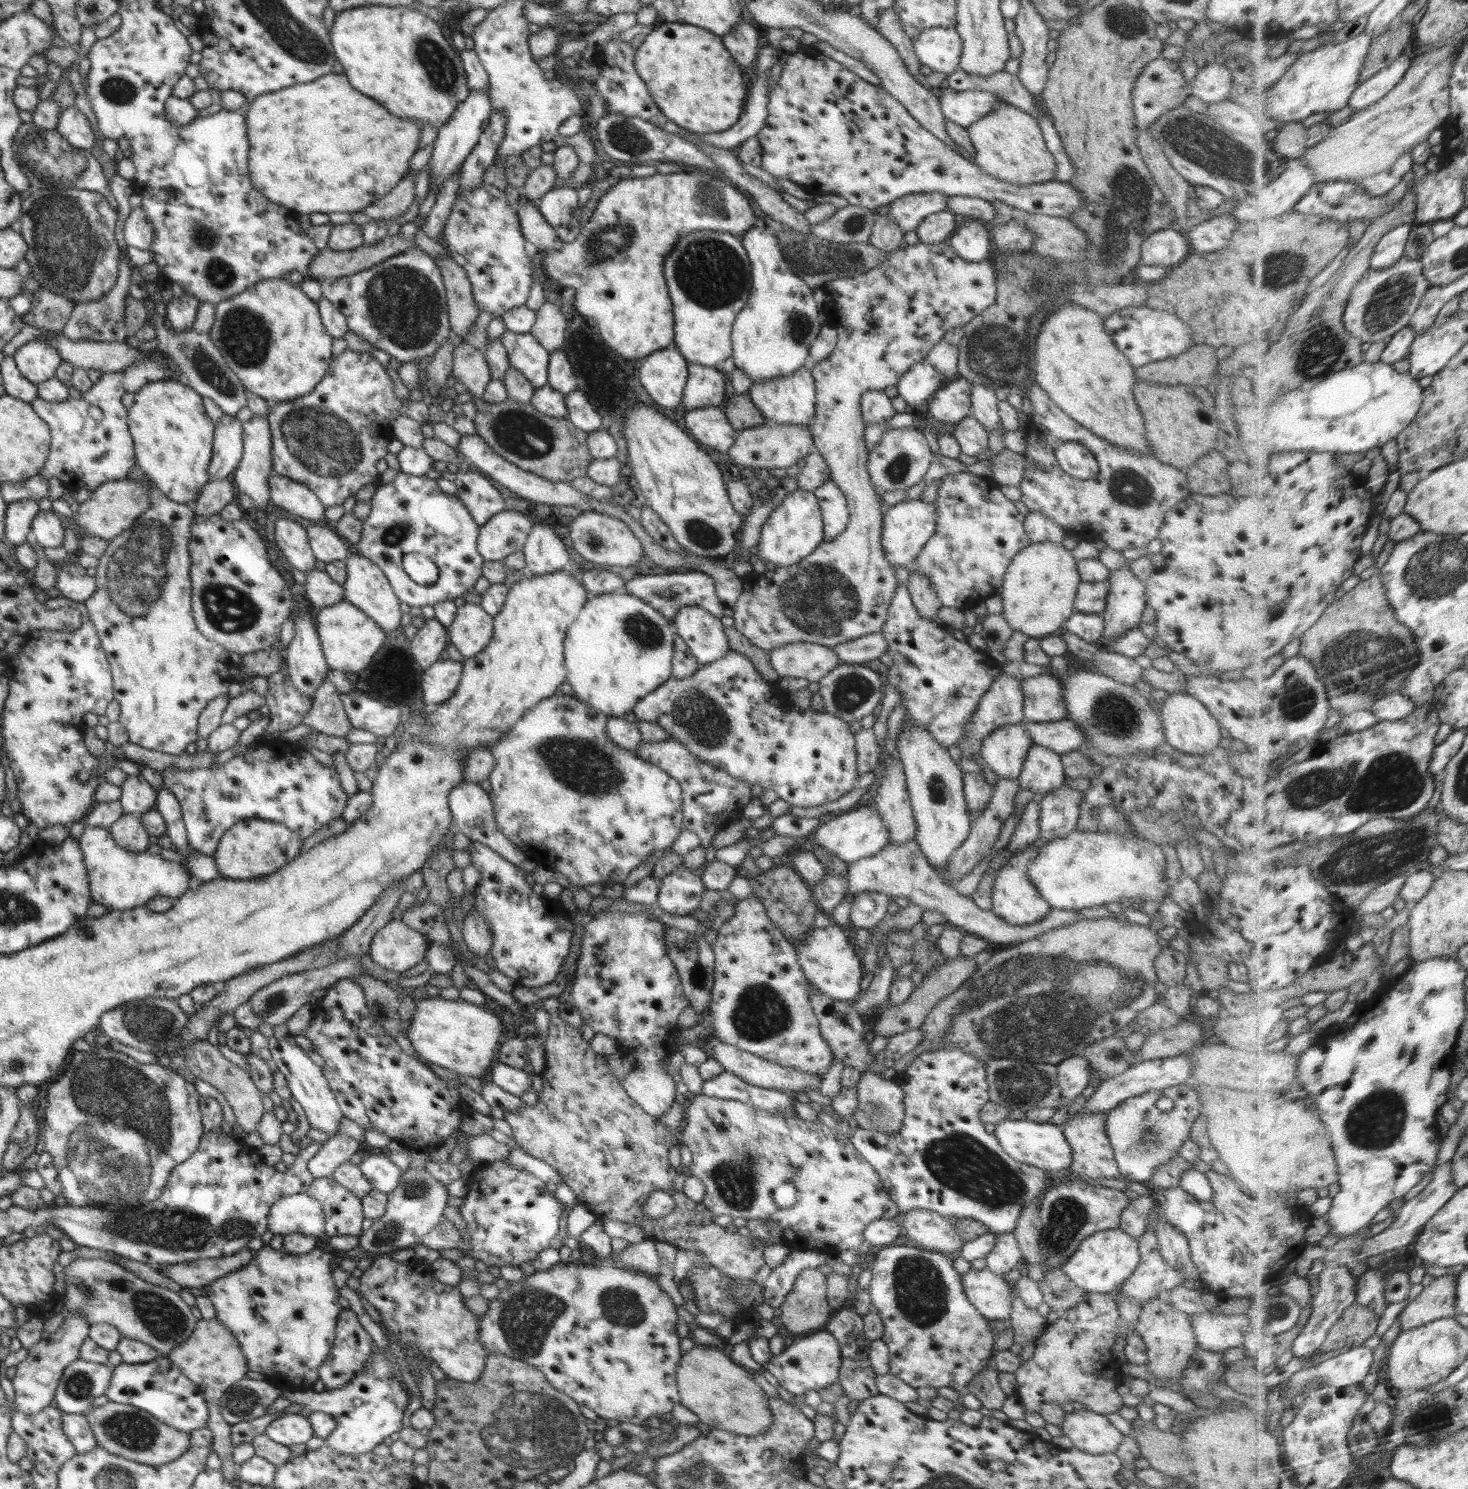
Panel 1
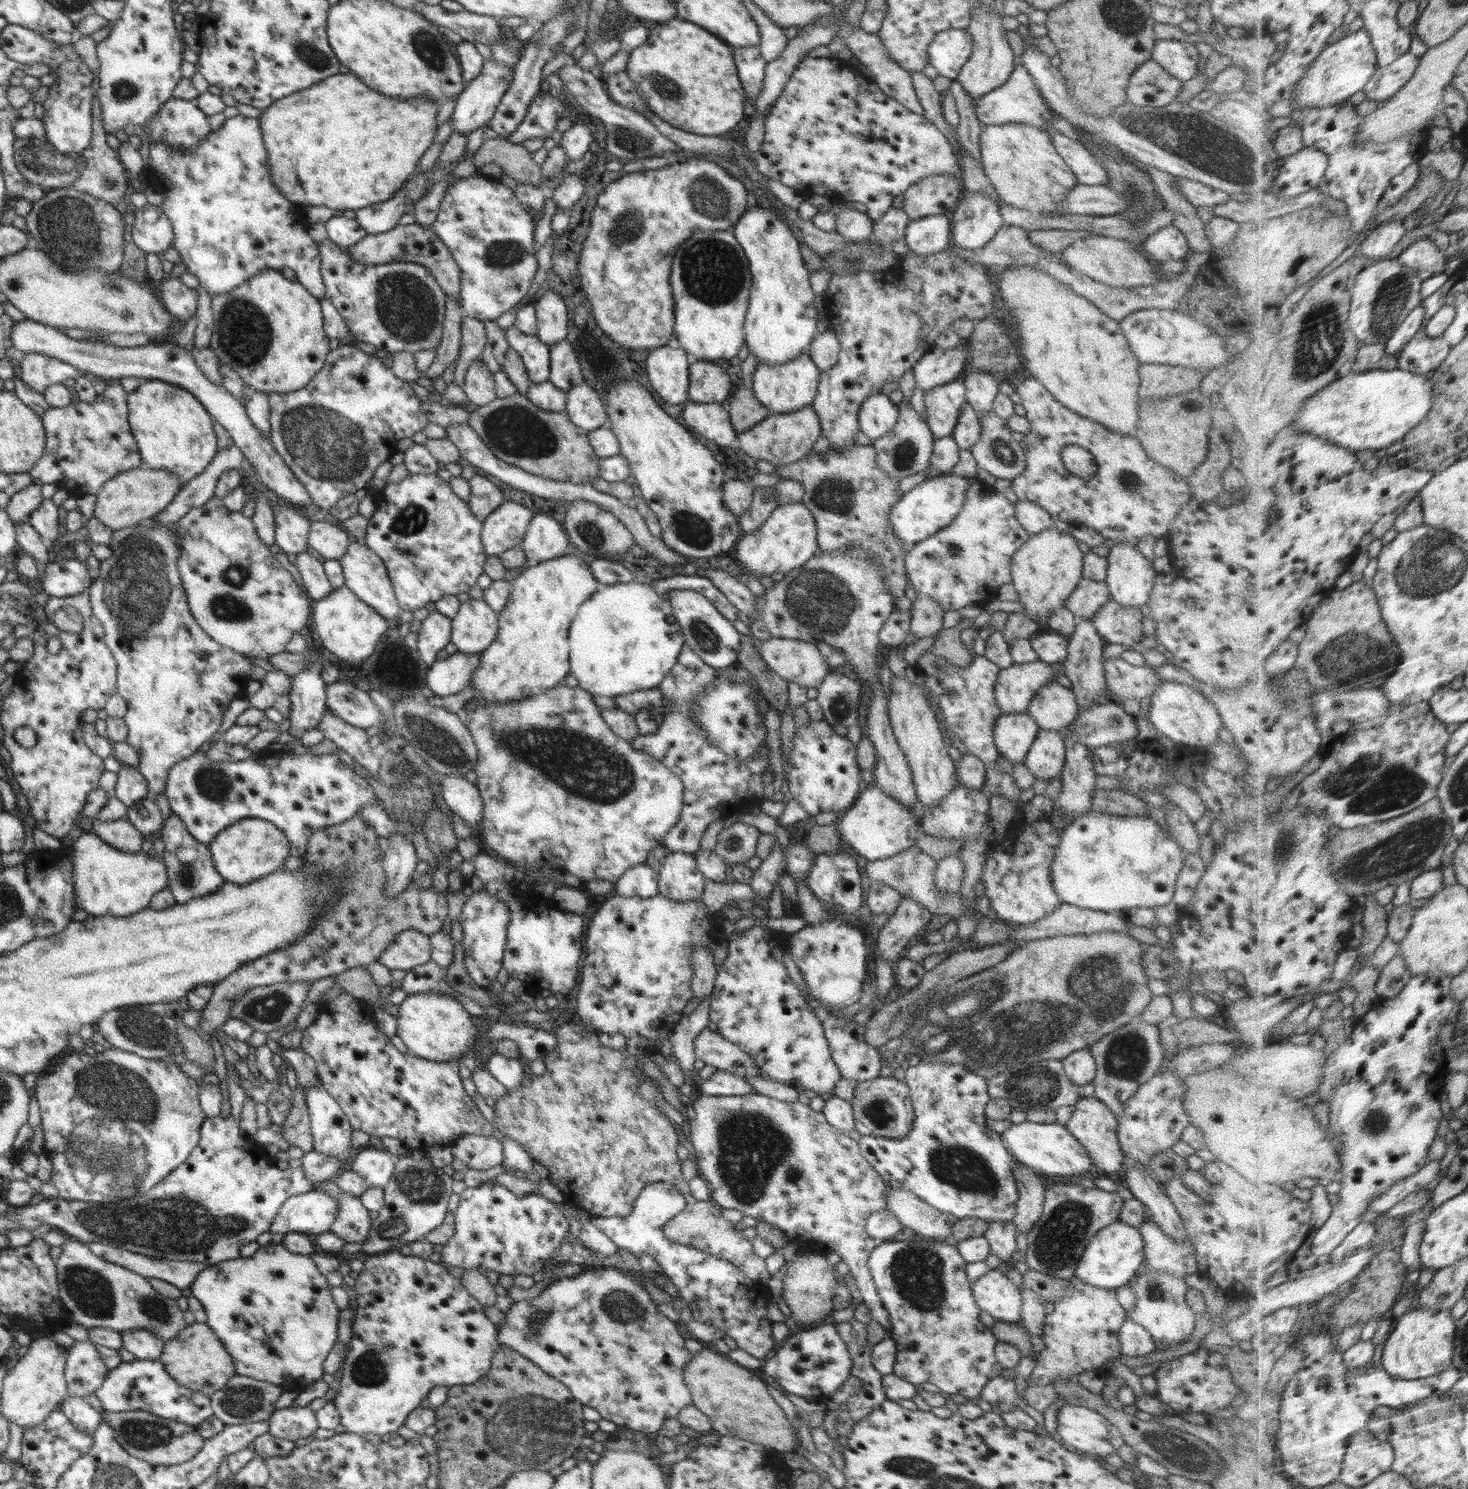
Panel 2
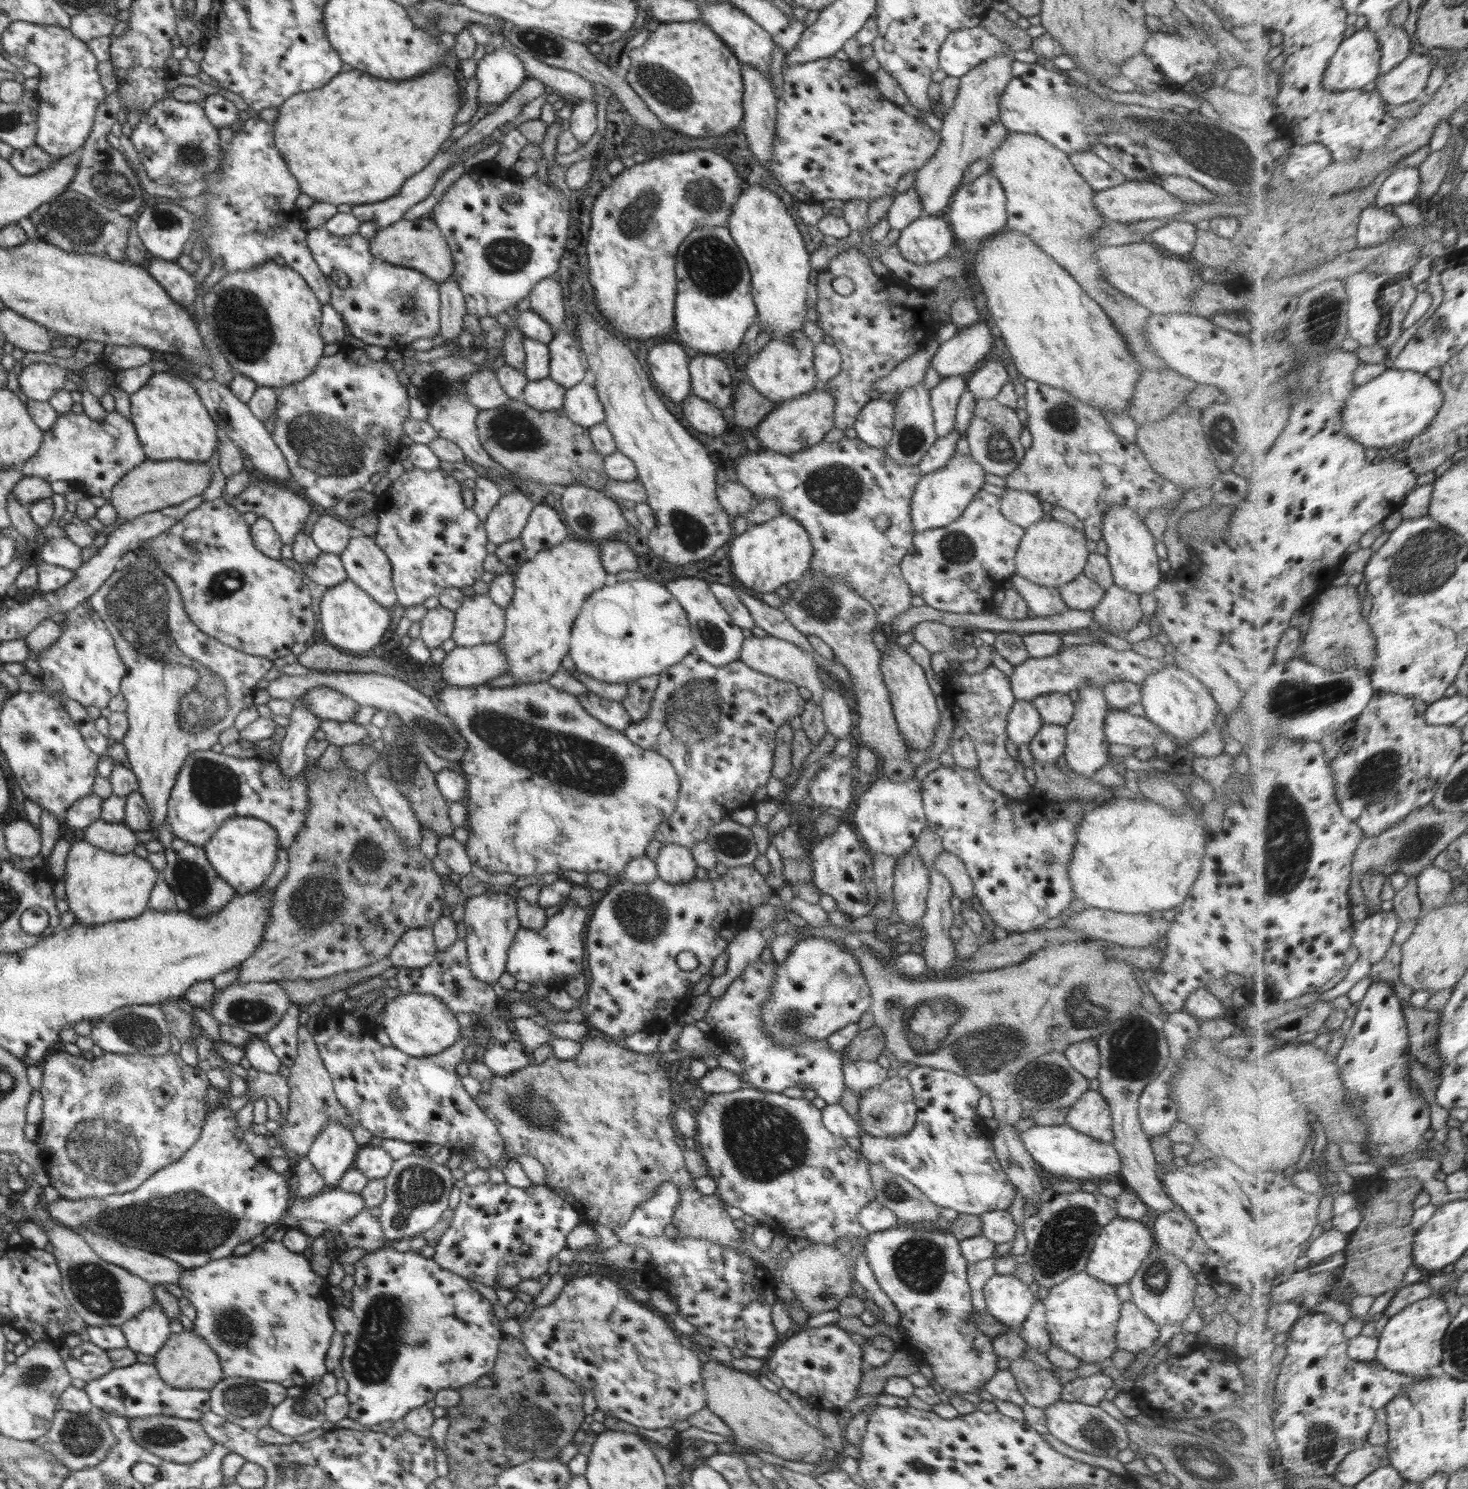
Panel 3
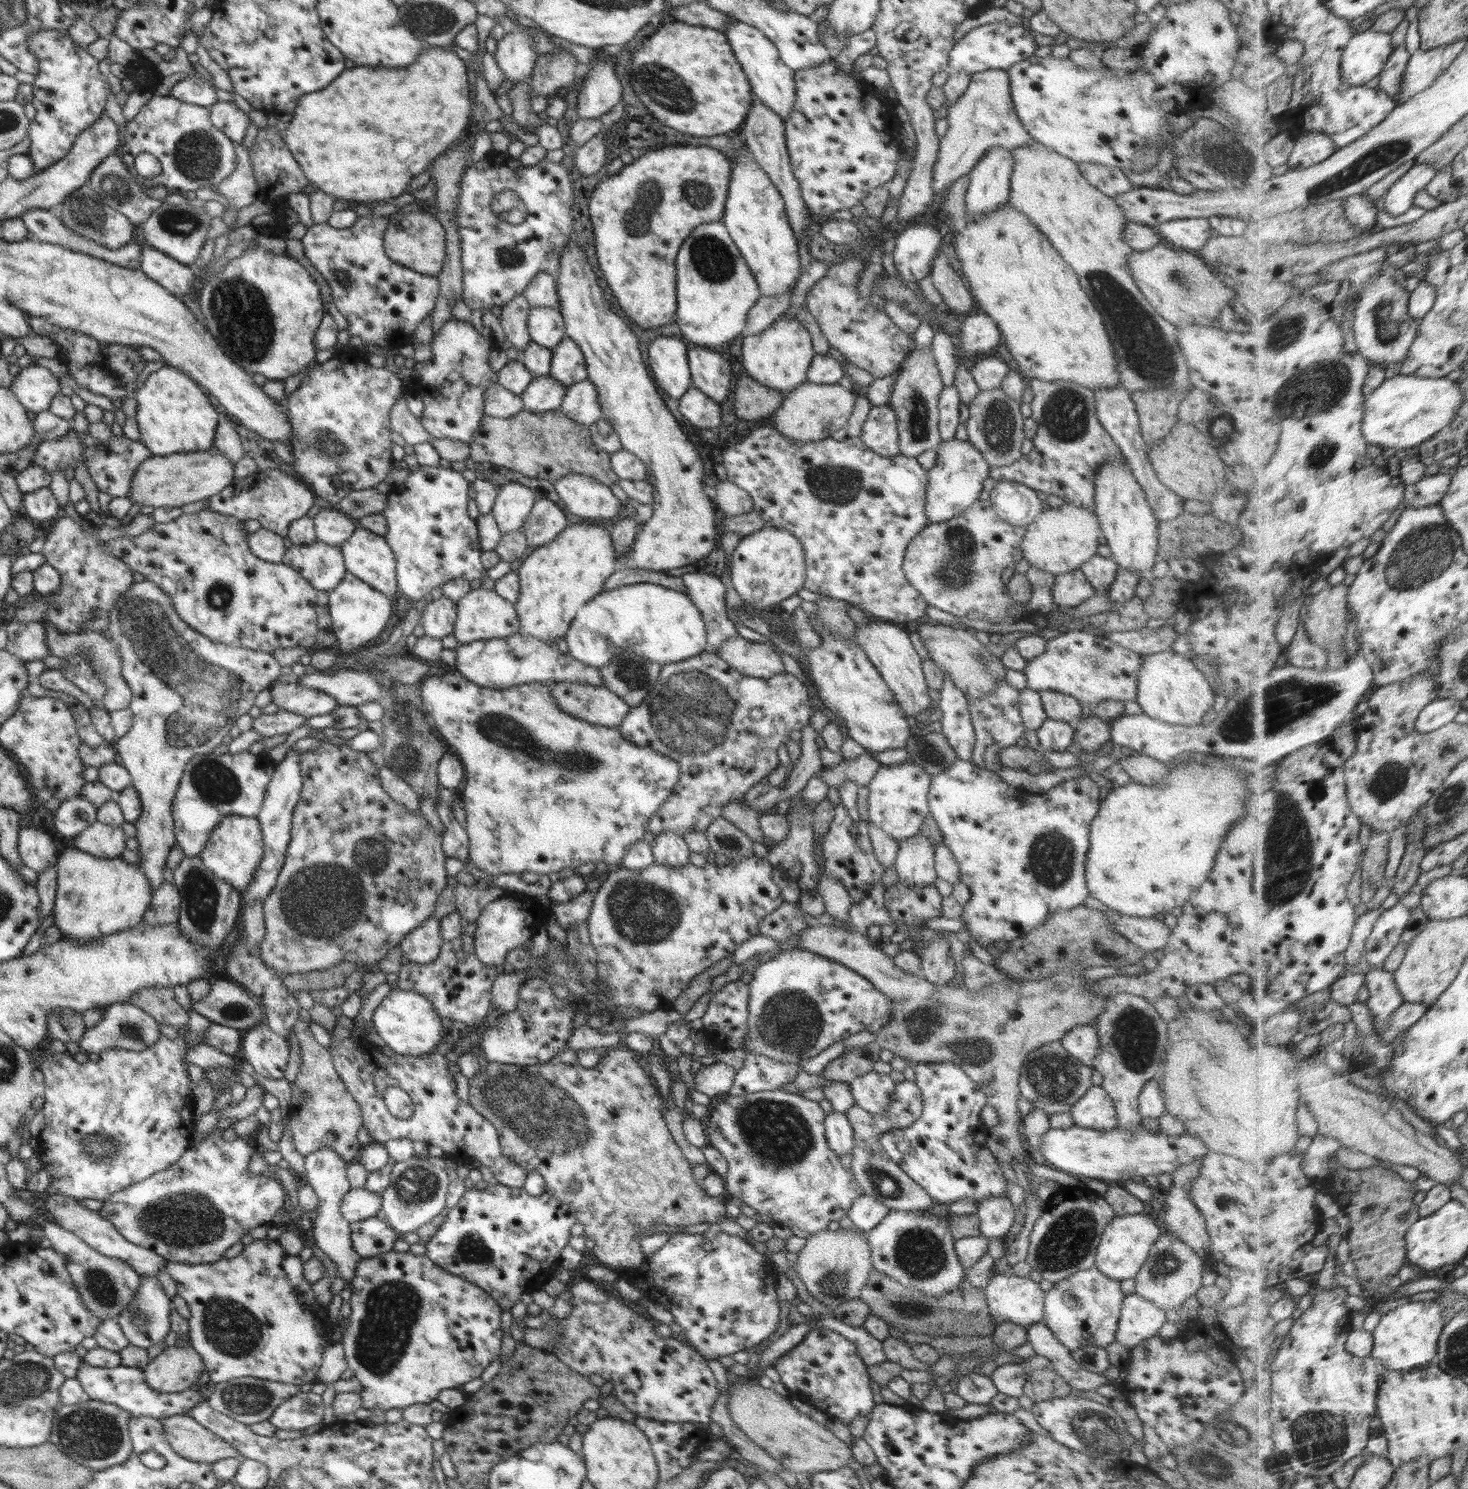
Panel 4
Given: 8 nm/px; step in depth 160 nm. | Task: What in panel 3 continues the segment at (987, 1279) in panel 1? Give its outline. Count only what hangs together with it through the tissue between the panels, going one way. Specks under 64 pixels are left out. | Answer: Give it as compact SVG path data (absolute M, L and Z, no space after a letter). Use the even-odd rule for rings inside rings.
M994 1273L983 1290L987 1311L998 1322L1019 1330L1030 1314L1036 1296L1028 1285L1012 1275Z

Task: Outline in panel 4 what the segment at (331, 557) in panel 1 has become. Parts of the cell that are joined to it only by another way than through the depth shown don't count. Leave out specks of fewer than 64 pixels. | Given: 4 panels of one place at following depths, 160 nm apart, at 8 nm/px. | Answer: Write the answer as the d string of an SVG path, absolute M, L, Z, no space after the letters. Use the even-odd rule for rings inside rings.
M321 508L313 517L317 541L340 548L357 527L357 522L336 508Z

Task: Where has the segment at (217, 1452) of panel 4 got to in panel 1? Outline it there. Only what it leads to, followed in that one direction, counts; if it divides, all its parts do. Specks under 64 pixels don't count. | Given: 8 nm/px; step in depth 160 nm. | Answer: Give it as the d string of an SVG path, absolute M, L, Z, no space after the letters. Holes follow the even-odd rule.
M109 1401L104 1406L94 1406L83 1416L86 1417L86 1422L90 1424L90 1430L96 1438L97 1446L104 1448L104 1451L111 1452L116 1456L123 1456L128 1460L135 1460L140 1464L157 1466L172 1462L188 1451L190 1447L189 1434L178 1432L176 1428L166 1426L148 1412L128 1404Z

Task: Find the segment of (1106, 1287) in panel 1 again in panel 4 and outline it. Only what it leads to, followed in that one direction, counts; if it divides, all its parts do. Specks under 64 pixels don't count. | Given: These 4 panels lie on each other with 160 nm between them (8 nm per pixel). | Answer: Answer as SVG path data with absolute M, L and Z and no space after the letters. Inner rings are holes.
M1146 1213L1115 1216L1103 1230L1097 1253L1095 1254L1095 1267L1100 1269L1108 1278L1122 1281L1134 1278L1143 1262L1148 1258L1152 1245L1161 1235L1161 1228L1151 1216Z

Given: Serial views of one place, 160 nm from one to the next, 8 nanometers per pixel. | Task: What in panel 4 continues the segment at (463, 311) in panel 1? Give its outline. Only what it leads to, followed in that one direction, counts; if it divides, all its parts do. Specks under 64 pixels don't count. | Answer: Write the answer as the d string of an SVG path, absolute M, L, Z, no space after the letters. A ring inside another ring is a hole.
M426 208L416 212L392 213L384 233L383 245L393 261L420 274L436 277L443 267L446 248L444 227L434 217L433 211Z

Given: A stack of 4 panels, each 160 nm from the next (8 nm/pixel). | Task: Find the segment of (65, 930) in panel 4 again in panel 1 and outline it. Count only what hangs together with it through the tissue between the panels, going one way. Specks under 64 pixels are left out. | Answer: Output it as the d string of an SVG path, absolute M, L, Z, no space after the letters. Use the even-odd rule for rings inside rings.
M86 825L78 839L90 881L90 897L94 903L102 904L109 910L128 911L145 907L153 897L176 900L190 890L190 884L196 882L182 863L173 863L147 850L133 853L120 848L109 829L104 827Z

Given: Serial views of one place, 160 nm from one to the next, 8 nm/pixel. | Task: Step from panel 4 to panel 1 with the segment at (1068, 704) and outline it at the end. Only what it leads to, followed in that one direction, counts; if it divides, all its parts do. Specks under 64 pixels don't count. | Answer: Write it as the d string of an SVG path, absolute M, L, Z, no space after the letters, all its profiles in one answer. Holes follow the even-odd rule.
M1038 675L1020 682L1023 689L1023 713L1028 722L1056 722L1067 718L1067 708L1063 701L1062 684L1052 675Z

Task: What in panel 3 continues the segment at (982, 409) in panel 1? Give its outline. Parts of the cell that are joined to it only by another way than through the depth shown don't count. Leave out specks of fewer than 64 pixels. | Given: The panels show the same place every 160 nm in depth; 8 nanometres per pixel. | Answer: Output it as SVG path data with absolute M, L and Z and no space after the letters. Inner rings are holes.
M986 362L977 369L967 382L967 388L975 400L995 399L1003 384L1010 380L1005 366L998 362Z

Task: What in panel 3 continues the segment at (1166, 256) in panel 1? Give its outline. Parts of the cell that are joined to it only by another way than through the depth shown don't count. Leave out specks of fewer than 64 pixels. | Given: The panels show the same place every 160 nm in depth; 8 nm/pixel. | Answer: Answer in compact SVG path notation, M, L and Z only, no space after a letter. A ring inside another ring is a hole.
M1172 221L1150 234L1149 241L1170 255L1188 258L1196 242L1195 223Z

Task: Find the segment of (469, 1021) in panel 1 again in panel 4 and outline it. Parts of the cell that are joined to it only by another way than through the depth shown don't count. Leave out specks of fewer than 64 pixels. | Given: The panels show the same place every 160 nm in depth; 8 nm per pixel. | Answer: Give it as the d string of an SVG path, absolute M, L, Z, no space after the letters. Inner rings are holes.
M398 988L391 990L373 1010L370 1025L386 1042L386 1049L401 1055L420 1056L430 1053L447 1034L432 1002L417 992Z

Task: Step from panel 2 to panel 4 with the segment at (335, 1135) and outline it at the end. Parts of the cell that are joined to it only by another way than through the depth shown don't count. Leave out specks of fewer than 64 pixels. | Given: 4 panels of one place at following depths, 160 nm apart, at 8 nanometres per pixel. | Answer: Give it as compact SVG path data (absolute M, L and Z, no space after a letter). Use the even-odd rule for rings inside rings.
M321 1148L305 1156L305 1181L314 1189L319 1203L317 1216L310 1226L314 1235L315 1245L328 1255L328 1258L336 1264L336 1274L345 1280L345 1284L351 1286L354 1280L357 1264L361 1256L353 1249L349 1222L343 1217L340 1210L344 1195L351 1189L347 1179L347 1166L349 1164L340 1158L331 1148Z

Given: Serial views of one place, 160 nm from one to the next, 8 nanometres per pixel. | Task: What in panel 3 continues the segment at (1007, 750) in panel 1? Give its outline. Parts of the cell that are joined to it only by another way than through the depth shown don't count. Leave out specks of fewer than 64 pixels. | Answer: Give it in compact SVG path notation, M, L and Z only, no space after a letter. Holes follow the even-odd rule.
M1017 700L1008 715L1008 738L1018 746L1028 745L1043 723L1034 703Z

